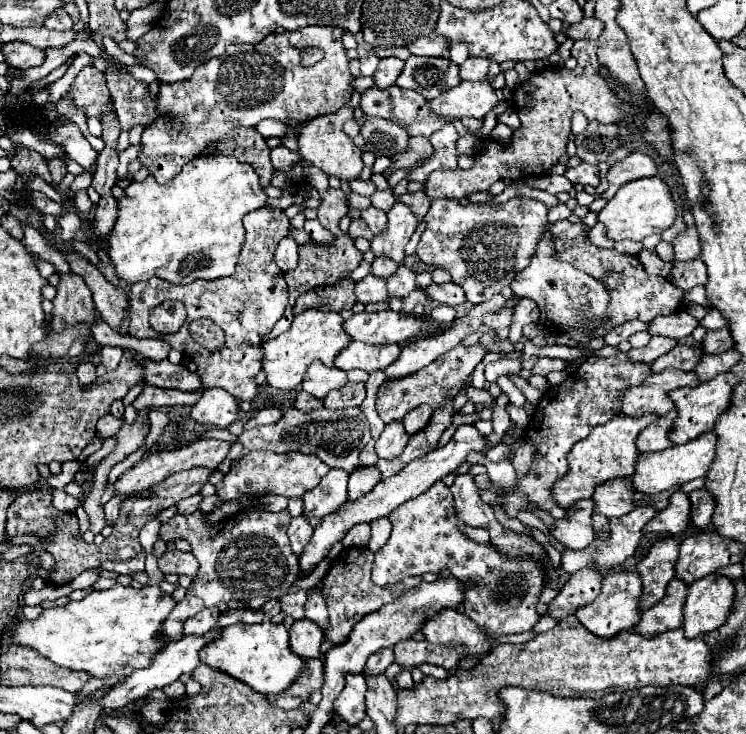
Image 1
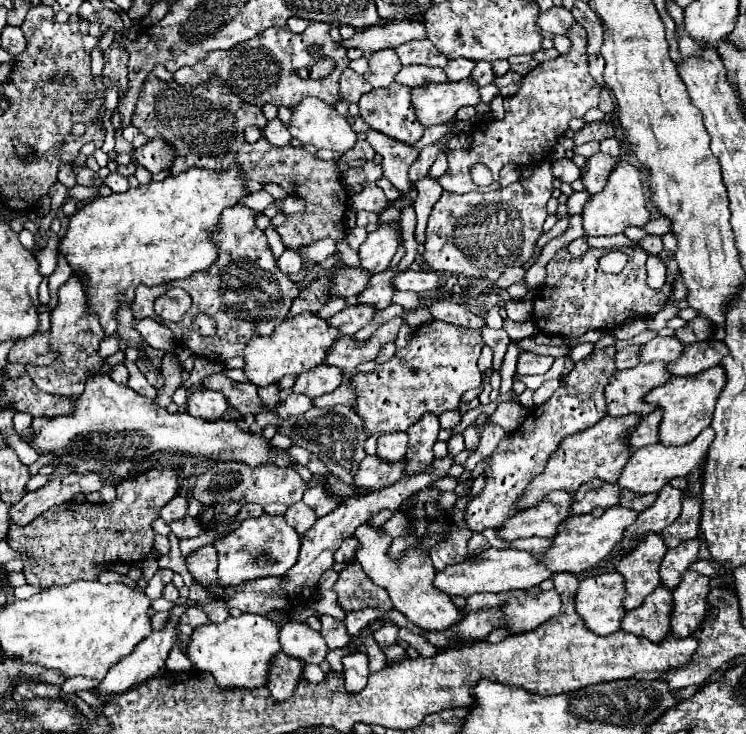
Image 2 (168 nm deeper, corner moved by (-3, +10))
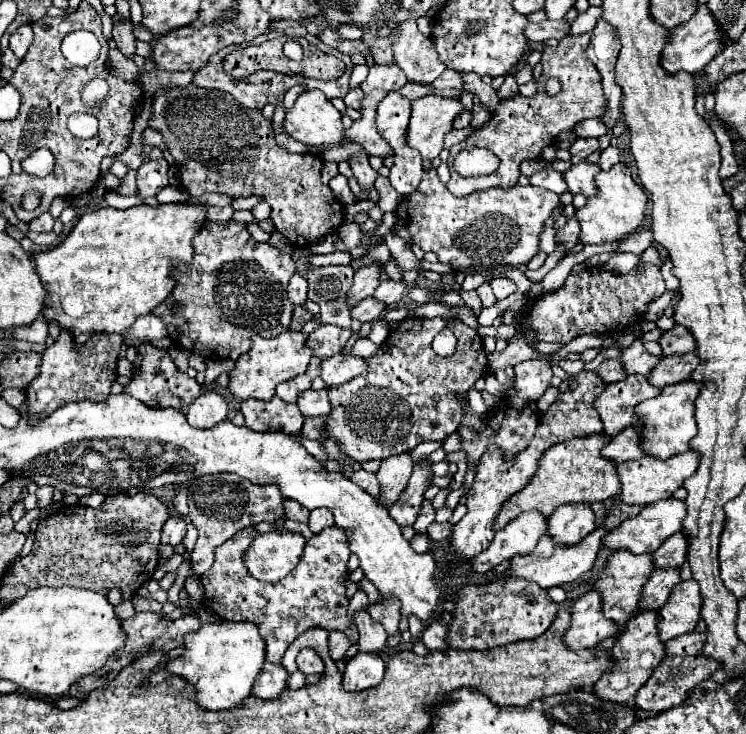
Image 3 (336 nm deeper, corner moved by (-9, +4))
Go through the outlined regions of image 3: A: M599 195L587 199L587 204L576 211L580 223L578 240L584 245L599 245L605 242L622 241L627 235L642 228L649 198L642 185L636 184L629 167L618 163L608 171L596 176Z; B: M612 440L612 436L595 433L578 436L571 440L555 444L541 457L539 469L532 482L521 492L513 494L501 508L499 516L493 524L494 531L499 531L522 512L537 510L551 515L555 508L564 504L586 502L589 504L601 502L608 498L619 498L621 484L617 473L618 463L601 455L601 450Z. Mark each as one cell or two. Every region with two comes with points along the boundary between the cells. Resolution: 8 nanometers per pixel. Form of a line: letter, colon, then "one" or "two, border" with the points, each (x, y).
A: one
B: one

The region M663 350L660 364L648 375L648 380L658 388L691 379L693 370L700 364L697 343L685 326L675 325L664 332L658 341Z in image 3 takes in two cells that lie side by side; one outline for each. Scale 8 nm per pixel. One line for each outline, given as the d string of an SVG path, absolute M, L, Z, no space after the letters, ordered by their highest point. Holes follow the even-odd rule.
M675 325L664 332L658 341L663 350L662 356L687 354L696 351L697 343L691 331L685 326Z
M696 351L687 354L662 356L660 364L648 375L648 380L658 388L691 379L693 370L700 364Z

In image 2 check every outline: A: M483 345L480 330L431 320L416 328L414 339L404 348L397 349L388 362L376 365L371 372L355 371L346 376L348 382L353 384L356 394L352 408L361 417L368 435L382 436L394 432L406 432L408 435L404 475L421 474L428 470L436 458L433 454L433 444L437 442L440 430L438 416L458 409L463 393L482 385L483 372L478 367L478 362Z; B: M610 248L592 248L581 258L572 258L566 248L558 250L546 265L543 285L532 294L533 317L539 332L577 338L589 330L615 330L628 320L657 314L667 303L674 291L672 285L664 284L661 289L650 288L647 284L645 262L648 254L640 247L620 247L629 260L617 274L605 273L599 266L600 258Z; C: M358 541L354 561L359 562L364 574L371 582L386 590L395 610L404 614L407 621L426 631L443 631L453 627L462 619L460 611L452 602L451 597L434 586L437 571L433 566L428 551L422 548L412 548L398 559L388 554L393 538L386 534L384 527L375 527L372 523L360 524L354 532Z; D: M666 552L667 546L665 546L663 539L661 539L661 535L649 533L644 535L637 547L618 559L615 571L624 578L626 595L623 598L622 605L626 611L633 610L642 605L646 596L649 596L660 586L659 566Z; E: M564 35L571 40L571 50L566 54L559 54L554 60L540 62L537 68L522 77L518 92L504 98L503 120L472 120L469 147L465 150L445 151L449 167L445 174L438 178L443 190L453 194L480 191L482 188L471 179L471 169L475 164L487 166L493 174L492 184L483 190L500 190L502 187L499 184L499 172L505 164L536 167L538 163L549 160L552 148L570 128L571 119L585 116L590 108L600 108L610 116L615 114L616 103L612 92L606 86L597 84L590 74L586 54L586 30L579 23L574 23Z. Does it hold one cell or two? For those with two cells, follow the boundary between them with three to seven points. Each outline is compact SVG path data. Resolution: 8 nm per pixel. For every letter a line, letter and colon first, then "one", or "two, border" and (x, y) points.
A: two, border (437, 416), (432, 413), (425, 413), (406, 430), (406, 433)
B: one
C: one
D: one
E: one

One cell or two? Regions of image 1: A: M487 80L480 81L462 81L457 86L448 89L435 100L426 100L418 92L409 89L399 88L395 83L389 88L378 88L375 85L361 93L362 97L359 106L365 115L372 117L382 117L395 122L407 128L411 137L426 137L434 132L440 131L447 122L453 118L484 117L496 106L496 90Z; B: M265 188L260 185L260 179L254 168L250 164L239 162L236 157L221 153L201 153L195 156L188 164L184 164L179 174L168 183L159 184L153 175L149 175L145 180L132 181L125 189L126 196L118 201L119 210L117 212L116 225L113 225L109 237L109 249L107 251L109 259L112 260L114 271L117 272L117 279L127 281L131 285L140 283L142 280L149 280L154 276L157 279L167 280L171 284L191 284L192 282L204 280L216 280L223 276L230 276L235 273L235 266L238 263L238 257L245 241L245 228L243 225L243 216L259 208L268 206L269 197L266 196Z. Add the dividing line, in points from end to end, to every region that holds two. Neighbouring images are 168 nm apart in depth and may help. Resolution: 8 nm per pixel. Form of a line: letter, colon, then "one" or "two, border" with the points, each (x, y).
A: two, border (429, 101), (428, 107), (447, 121)
B: one

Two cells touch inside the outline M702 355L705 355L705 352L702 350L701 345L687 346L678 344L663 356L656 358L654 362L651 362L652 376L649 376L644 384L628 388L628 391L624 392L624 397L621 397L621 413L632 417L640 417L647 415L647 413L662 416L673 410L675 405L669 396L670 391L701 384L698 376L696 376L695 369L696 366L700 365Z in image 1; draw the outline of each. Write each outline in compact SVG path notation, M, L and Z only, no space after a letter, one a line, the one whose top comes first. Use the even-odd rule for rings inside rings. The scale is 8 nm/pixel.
M678 344L663 356L651 362L652 372L660 373L667 368L677 368L677 370L695 371L696 366L700 365L702 355L705 355L701 345L682 345Z
M667 368L653 373L640 386L628 388L621 397L621 413L626 416L640 417L647 413L662 416L675 408L669 393L682 387L699 386L696 371Z

